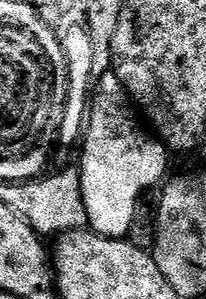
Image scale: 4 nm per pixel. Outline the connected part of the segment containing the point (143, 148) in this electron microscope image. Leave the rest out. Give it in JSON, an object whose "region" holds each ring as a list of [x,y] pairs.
{"region":[[[105,73],[100,80],[95,80],[86,116],[86,134],[82,139],[84,152],[78,166],[84,208],[88,214],[87,226],[108,239],[127,236],[141,206],[140,198],[159,181],[160,175],[168,171],[168,148],[159,138],[148,139],[149,132],[142,126],[138,115],[136,120],[135,114],[128,92],[116,75]]]}

